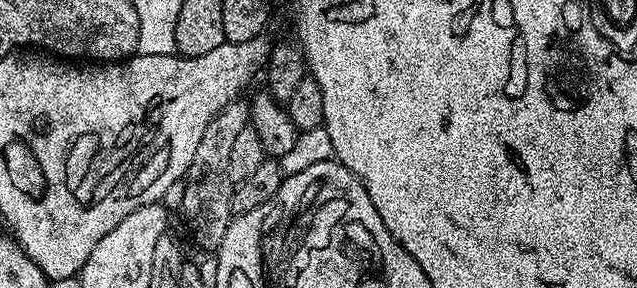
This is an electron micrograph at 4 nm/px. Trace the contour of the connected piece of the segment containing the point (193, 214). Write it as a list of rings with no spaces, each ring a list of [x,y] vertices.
[[[240,97],[225,105],[225,109],[221,109],[221,113],[217,113],[217,117],[209,121],[209,126],[197,145],[197,153],[193,153],[193,161],[182,180],[183,217],[196,245],[207,251],[205,253],[213,253],[219,249],[231,224],[235,188],[229,177],[229,156],[237,133],[241,133],[241,129],[248,127],[250,122],[251,108],[246,98]]]

